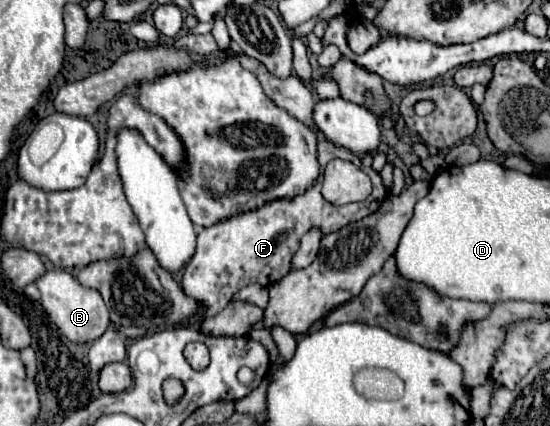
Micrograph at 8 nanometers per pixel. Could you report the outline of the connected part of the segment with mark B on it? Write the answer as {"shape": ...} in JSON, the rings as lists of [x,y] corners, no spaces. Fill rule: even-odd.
{"shape":[[[63,269],[47,271],[37,279],[37,287],[41,291],[41,305],[51,317],[51,321],[59,327],[59,331],[73,343],[91,343],[99,339],[109,327],[109,311],[103,303],[103,297],[95,289],[83,287],[71,273]]]}

